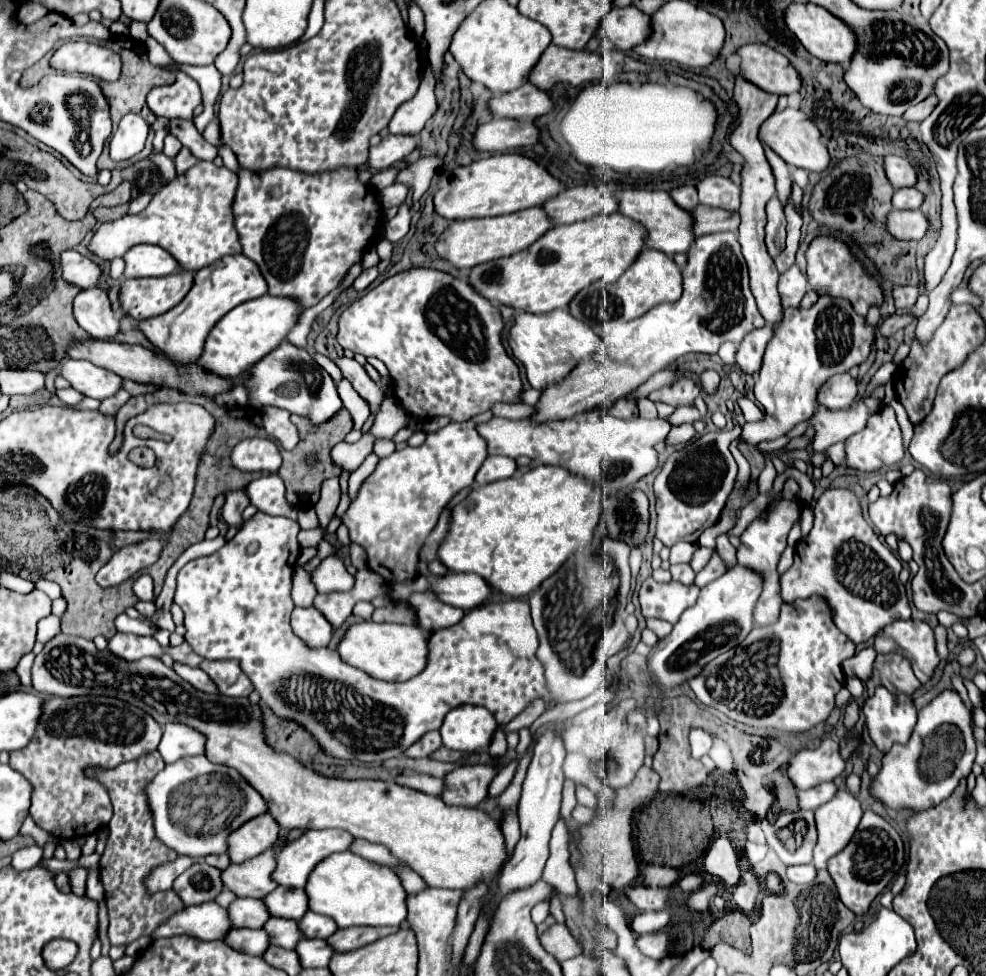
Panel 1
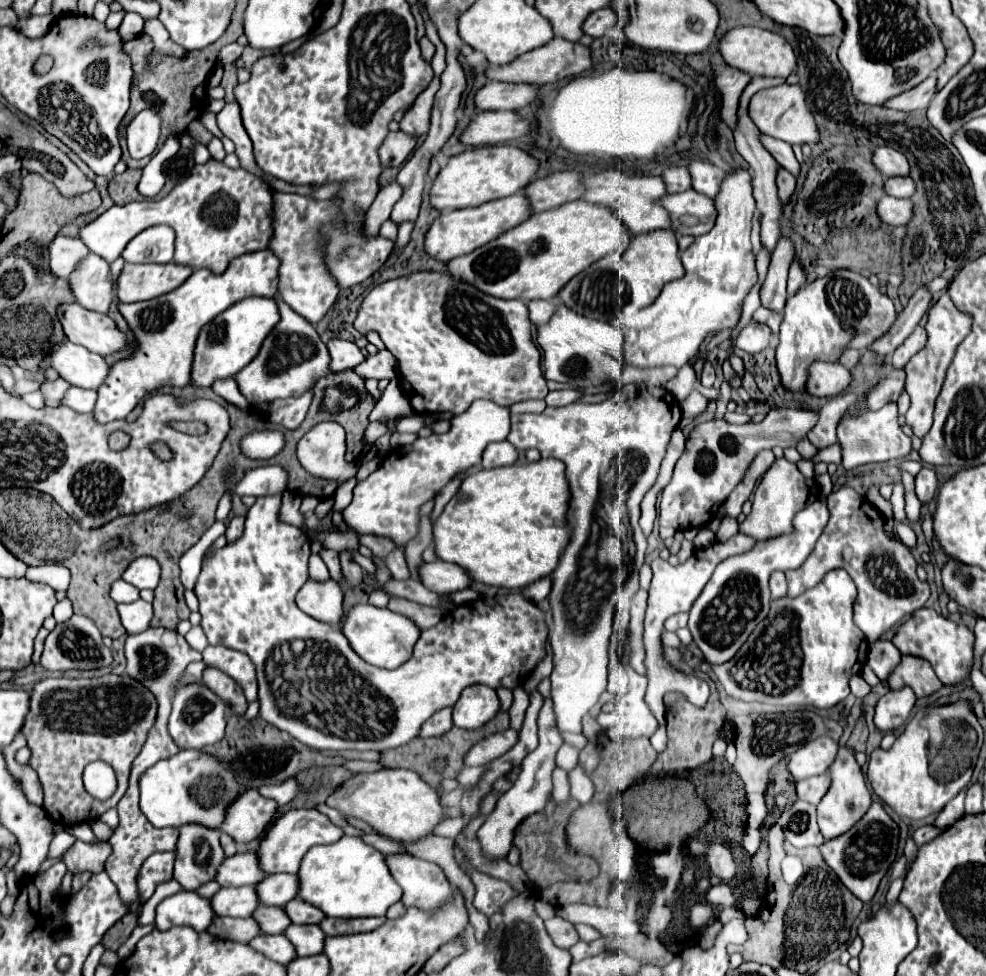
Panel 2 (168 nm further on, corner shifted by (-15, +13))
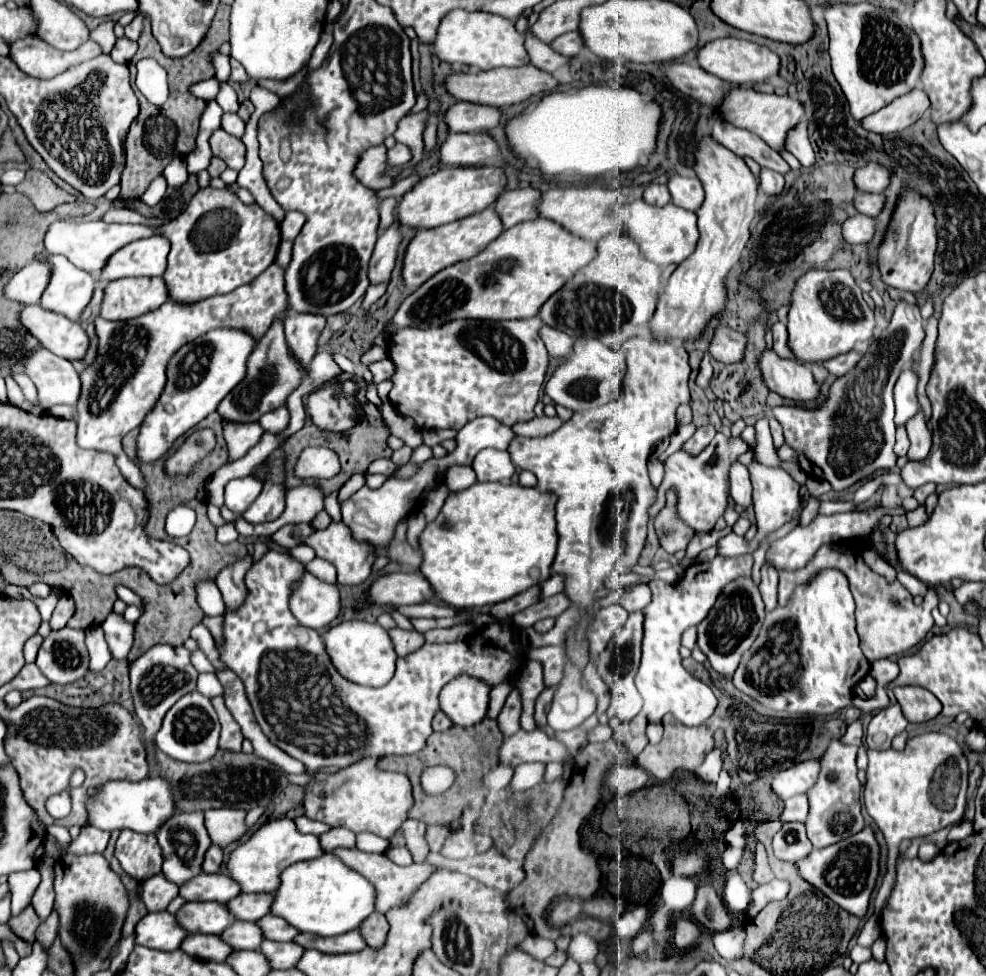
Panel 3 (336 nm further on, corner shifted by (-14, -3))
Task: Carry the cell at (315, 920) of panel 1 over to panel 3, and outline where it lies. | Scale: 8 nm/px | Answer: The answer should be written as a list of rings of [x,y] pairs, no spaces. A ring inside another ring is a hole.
[[[262,916],[262,920],[258,920],[258,926],[262,928],[262,936],[266,940],[274,940],[274,942],[290,942],[298,932],[294,932],[294,928],[290,928],[286,924],[286,920],[280,920],[278,916]]]

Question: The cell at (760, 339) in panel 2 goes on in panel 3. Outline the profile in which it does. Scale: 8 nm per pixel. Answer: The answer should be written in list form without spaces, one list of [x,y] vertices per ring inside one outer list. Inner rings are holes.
[[[718,326],[714,330],[708,354],[720,362],[732,364],[732,362],[742,360],[744,350],[746,350],[746,338],[742,332],[732,330],[728,326]]]

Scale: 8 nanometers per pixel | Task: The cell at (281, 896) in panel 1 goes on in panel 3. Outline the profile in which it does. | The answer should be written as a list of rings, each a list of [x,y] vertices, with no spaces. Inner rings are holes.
[[[238,894],[226,908],[236,920],[256,922],[270,912],[270,894]]]

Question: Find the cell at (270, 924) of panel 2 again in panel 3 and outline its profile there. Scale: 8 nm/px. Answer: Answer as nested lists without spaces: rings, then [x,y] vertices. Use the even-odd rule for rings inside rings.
[[[234,922],[220,938],[230,944],[234,950],[258,950],[262,942],[262,930],[254,922]]]

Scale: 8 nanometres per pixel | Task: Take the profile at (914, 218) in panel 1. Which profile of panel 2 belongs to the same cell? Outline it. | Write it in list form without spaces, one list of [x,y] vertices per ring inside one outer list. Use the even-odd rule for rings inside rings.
[[[885,196],[879,202],[879,218],[887,224],[893,226],[905,226],[909,224],[909,220],[913,218],[913,200],[903,200],[903,198],[893,198],[893,196]]]

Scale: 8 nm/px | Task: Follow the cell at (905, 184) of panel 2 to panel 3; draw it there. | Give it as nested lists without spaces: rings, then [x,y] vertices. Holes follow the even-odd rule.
[[[858,192],[854,196],[854,208],[860,212],[860,214],[866,214],[866,216],[878,216],[882,206],[884,206],[884,198],[882,194],[866,194],[866,192]]]

